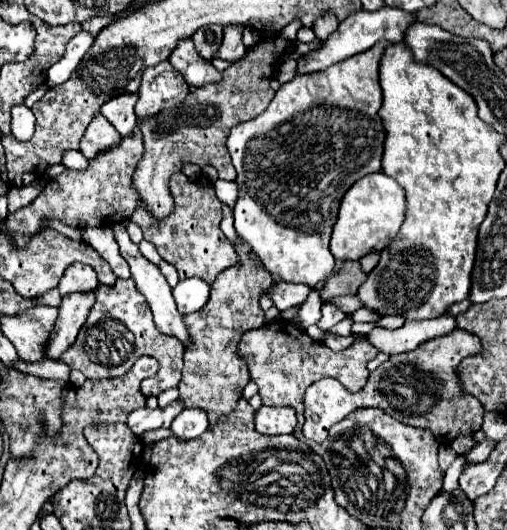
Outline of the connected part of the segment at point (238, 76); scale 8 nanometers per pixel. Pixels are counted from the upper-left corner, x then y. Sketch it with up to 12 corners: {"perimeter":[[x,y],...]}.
{"perimeter":[[278,34],[218,84],[138,118],[134,172],[156,218],[172,212],[182,162],[236,178],[226,140],[274,98]]}

